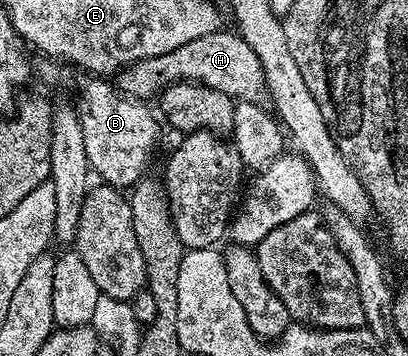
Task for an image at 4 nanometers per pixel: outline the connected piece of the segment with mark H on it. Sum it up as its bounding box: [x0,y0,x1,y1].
[118,31,266,99]

